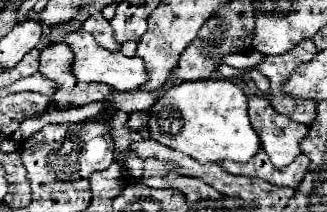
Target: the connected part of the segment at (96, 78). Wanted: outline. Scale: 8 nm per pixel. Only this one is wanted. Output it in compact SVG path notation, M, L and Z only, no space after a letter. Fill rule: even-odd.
M51 28L49 42L53 42L53 44L63 42L71 48L71 52L73 52L71 70L73 70L75 78L81 80L81 82L97 82L97 84L103 82L103 84L111 86L113 90L117 90L117 92L131 92L131 90L137 90L141 84L145 84L145 80L147 80L147 70L145 70L141 58L137 58L137 56L127 58L121 52L105 50L83 28L75 30L75 32L67 32L67 30L61 30L61 28Z

